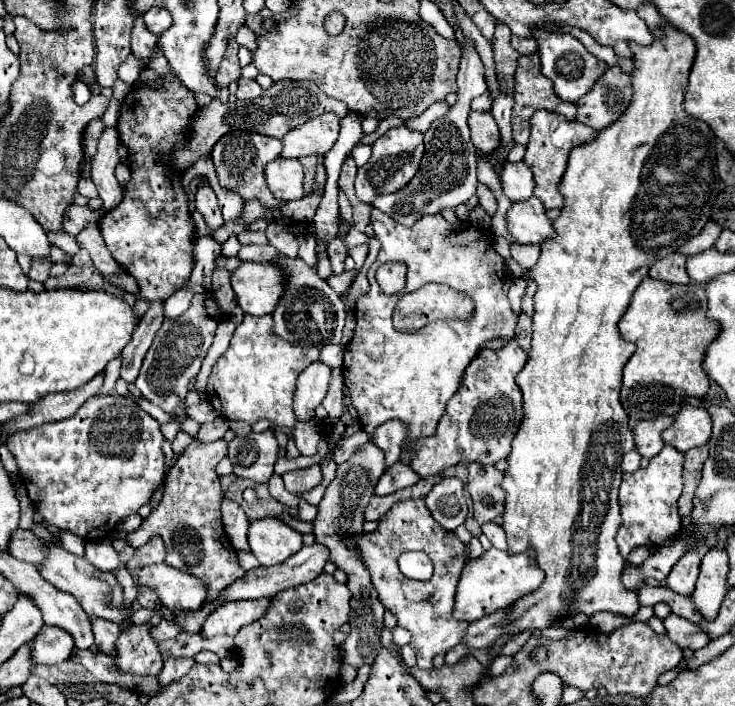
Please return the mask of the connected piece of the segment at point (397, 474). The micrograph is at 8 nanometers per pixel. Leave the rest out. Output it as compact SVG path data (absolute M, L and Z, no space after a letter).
M395 462L395 466L387 468L385 474L379 478L375 494L379 496L387 496L391 492L397 492L401 488L407 488L411 484L415 484L419 480L419 476L403 462Z

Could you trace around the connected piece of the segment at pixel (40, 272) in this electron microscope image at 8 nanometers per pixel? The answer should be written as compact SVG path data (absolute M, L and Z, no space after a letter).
M35 260L31 266L31 272L29 272L29 278L37 280L37 282L45 282L49 278L49 268L51 268L49 260L41 260L41 262Z

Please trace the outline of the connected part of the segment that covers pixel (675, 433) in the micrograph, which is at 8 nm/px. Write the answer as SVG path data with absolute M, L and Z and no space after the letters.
M683 406L671 428L663 432L663 442L673 444L679 452L703 446L711 438L711 416L705 408Z

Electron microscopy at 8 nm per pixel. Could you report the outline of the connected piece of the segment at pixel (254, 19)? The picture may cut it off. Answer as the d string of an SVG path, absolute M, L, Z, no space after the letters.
M251 14L251 16L247 16L245 26L251 28L251 30L255 32L255 36L263 36L263 34L267 34L267 30L263 28L263 18L261 18L259 14Z

